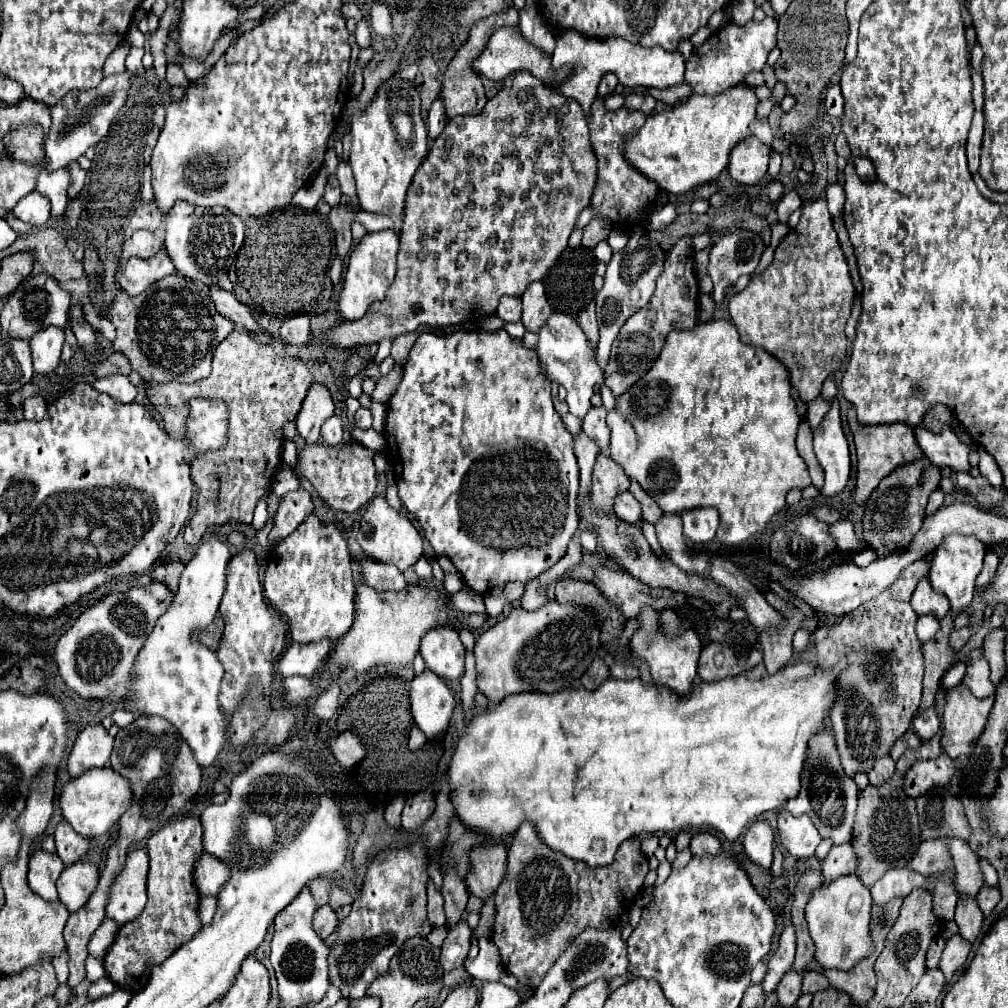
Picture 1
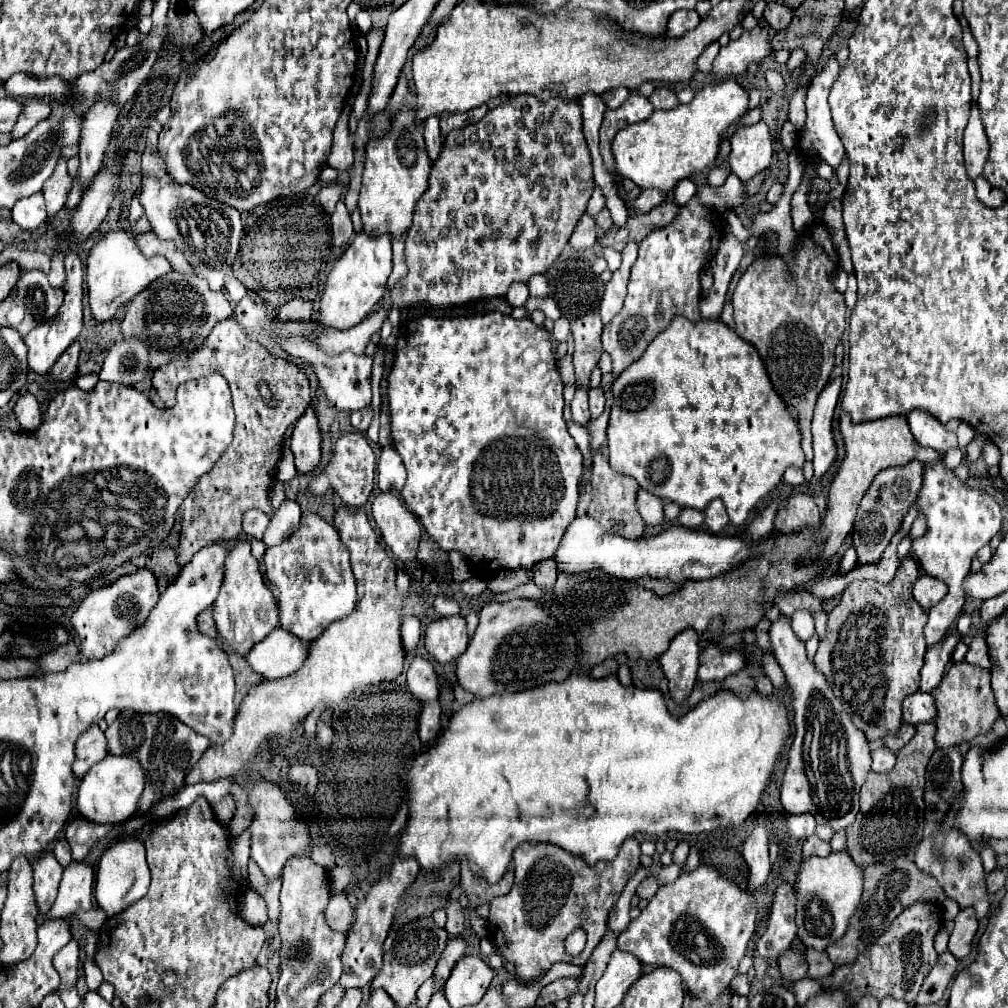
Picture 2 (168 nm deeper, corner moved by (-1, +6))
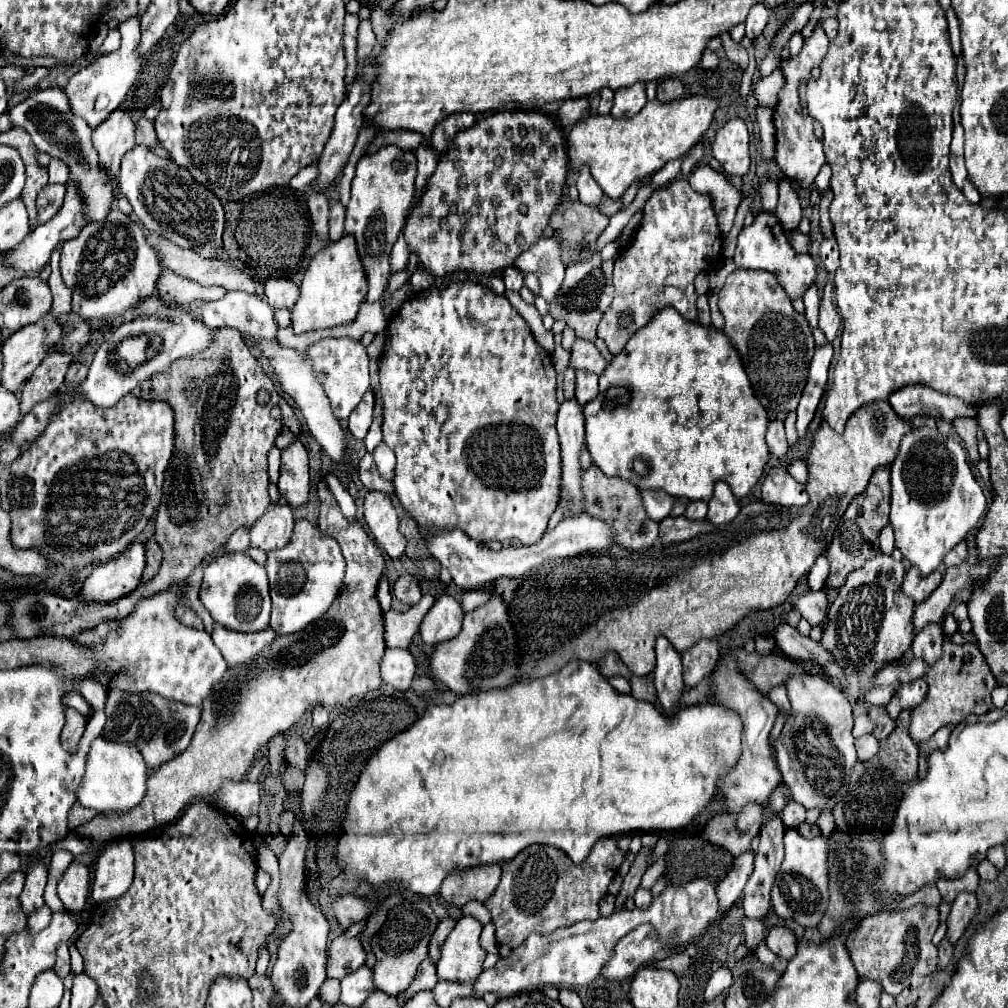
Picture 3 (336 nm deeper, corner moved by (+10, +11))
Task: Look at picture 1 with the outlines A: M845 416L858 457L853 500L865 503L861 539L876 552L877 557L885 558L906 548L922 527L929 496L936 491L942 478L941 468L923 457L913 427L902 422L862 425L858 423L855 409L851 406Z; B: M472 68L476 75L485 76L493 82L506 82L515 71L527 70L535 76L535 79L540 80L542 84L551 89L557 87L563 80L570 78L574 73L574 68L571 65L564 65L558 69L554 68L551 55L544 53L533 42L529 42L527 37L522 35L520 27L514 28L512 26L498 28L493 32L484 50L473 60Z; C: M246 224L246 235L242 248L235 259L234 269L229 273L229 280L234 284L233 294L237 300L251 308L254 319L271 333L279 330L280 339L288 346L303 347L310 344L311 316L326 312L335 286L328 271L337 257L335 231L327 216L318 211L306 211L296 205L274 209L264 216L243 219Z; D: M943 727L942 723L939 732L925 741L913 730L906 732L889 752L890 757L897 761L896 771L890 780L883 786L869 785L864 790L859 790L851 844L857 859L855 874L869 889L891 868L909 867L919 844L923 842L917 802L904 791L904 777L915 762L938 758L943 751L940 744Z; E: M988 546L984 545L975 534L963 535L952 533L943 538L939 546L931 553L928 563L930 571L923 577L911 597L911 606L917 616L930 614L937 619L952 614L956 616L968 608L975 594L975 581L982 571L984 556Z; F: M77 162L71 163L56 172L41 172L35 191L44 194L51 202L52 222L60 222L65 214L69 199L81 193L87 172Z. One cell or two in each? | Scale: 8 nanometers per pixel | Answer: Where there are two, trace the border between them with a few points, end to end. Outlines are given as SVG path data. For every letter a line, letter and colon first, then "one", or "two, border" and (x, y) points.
A: two, border (923, 457), (918, 457), (896, 467), (877, 485), (865, 503)
B: one
C: two, border (310, 317), (306, 313), (292, 315), (287, 317), (279, 325), (278, 329)
D: two, border (923, 741), (917, 748), (907, 749), (897, 761)
E: two, border (927, 576), (929, 583), (949, 601), (950, 613)
F: two, border (67, 167), (68, 184), (66, 197), (68, 199)

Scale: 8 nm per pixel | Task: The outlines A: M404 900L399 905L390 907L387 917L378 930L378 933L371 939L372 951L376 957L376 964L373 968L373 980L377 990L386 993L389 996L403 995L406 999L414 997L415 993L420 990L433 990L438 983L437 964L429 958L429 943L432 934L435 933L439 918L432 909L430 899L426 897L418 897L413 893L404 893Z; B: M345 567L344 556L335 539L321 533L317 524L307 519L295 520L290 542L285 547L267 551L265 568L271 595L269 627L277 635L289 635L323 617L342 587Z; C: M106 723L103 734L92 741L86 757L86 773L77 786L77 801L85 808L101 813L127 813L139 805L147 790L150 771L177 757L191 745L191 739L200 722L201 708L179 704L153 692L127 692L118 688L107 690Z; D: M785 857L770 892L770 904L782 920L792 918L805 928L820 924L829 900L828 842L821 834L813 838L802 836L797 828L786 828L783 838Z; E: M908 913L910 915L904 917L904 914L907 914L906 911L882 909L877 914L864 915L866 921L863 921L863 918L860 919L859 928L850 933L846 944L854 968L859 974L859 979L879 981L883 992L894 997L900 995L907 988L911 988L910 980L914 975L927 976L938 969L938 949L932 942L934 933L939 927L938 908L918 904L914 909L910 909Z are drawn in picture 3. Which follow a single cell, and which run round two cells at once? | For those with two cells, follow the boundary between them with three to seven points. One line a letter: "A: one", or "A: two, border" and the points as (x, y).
A: two, border (428, 958), (417, 967), (415, 976), (410, 984), (399, 993)
B: one
C: two, border (102, 734), (108, 740), (131, 743), (139, 751), (144, 759), (144, 764), (150, 770)
D: one
E: one

